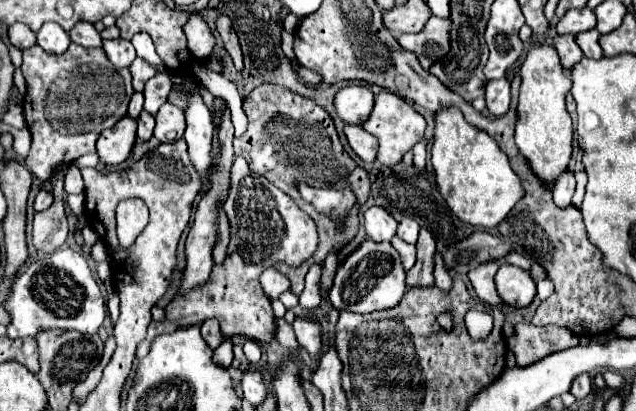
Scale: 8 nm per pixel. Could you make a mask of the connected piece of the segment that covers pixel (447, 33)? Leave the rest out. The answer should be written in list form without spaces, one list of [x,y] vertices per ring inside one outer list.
[[[431,16],[423,32],[419,34],[401,34],[397,42],[417,54],[419,62],[425,70],[429,70],[447,50],[451,50],[451,18],[437,18]]]

